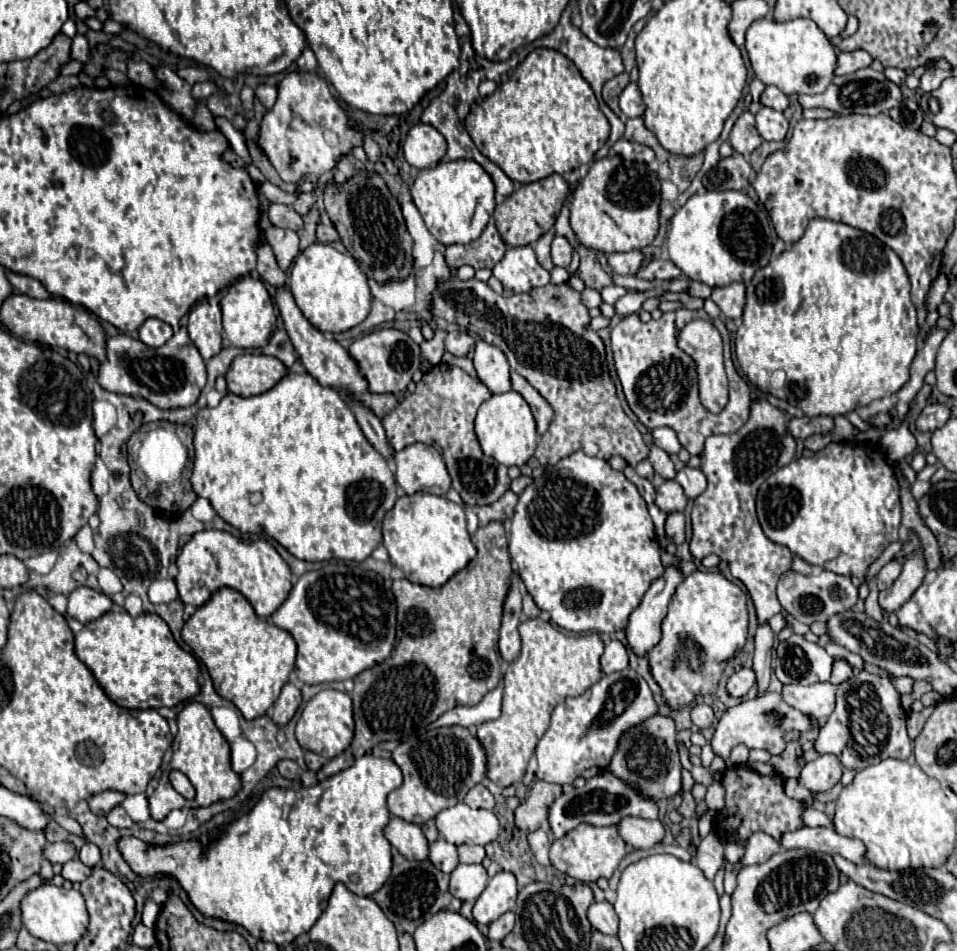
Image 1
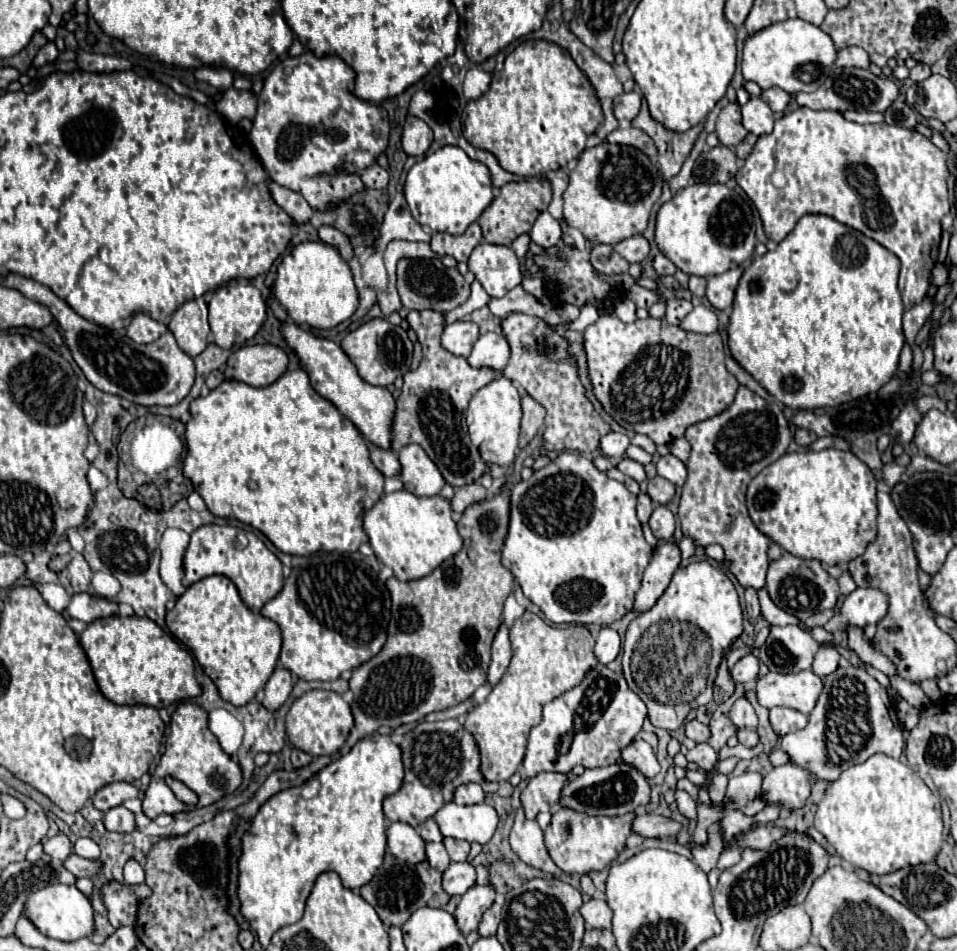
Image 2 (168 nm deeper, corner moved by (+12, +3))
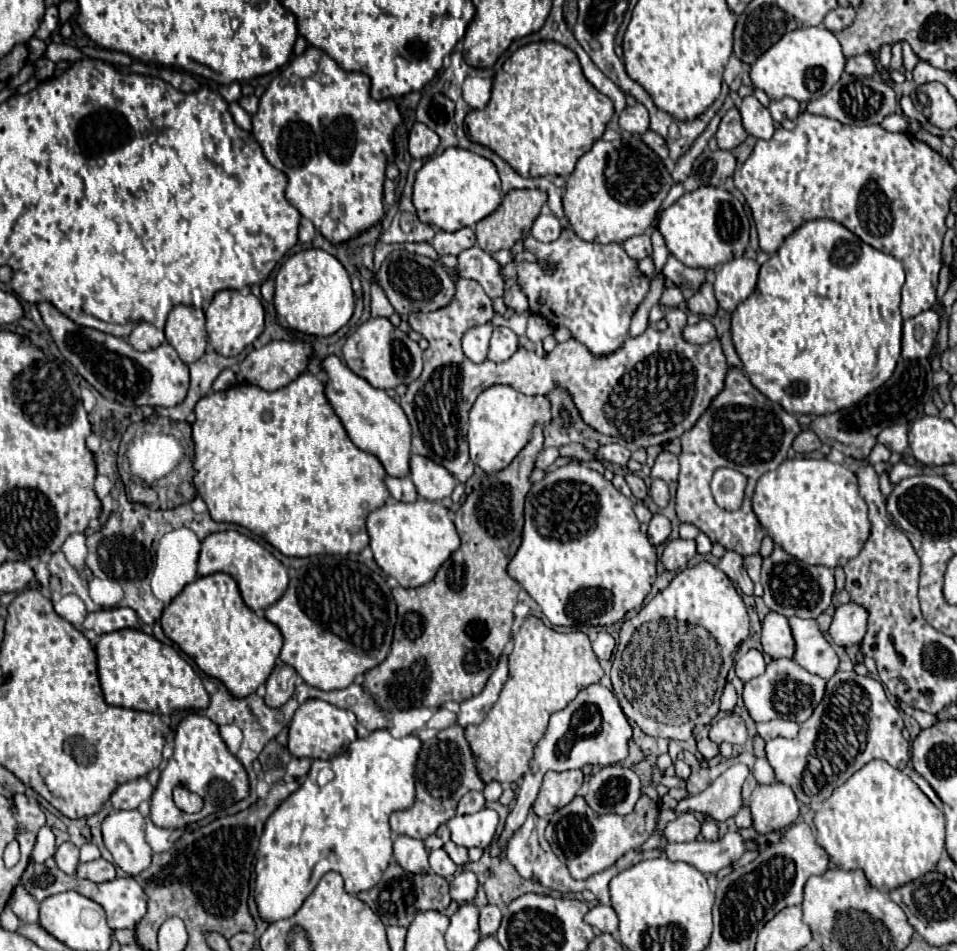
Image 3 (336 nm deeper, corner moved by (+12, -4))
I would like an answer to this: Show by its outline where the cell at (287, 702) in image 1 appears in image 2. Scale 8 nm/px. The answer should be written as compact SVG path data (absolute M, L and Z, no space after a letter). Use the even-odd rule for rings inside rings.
M277 667L271 675L271 679L267 681L265 685L265 691L263 691L263 705L269 709L269 711L277 711L285 701L287 697L291 695L291 689L293 689L293 679L291 679L291 673L285 669L285 667Z

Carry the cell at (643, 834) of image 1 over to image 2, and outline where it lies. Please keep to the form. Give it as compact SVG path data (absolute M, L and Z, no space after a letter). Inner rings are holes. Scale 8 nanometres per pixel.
M639 813L633 821L633 831L643 837L675 837L681 831L681 823L653 813Z

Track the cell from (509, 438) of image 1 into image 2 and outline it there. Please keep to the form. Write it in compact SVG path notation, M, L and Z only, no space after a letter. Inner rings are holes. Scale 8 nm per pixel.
M497 377L483 389L479 389L467 409L467 427L471 443L479 449L479 455L489 465L511 467L515 453L519 449L519 425L521 425L521 397L517 387L505 379Z

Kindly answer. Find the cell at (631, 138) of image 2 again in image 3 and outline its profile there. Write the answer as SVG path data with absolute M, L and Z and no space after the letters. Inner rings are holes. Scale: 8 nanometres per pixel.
M647 130L643 136L641 136L641 140L663 160L663 162L667 162L667 144L665 144L665 140L659 136L659 134L655 134L655 132L651 132L651 130Z

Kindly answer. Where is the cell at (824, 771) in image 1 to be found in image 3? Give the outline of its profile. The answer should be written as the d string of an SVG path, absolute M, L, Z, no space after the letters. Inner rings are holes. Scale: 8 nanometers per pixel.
M759 784L749 800L753 826L759 834L791 826L799 816L799 800L795 792L783 784Z

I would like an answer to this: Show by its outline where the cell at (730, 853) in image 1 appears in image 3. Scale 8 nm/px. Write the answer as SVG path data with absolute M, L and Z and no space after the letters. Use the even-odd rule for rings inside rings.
M743 806L743 808L739 810L739 814L735 816L735 824L737 824L739 830L743 830L743 828L753 828L753 818L751 818L751 812L749 812L747 806Z

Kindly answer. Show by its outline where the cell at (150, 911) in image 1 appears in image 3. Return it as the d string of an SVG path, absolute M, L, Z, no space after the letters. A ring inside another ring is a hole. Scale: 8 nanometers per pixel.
M137 810L111 812L103 820L103 842L115 864L129 876L141 874L151 864L151 848L145 842L145 818Z

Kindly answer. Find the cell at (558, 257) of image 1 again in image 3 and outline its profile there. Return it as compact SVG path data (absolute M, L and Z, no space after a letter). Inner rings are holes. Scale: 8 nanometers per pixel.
M541 214L531 228L531 236L539 242L553 242L559 238L559 234L561 234L561 224L553 214Z

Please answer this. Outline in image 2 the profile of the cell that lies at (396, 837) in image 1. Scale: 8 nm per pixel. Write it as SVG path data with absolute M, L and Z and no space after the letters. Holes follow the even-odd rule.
M391 823L387 829L387 843L395 857L407 863L419 863L425 859L425 841L407 823Z

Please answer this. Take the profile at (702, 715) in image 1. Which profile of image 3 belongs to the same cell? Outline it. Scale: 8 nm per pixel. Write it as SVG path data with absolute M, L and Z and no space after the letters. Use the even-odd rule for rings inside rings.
M701 738L699 742L697 742L697 750L703 754L703 758L713 758L717 752L719 752L719 746L715 744L715 742L711 742L709 738Z

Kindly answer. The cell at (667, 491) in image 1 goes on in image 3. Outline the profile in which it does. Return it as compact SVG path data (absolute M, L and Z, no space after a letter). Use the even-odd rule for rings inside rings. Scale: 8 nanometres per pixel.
M653 480L649 494L651 494L653 502L655 502L659 508L665 508L665 506L667 506L667 502L669 502L669 486L667 486L663 480Z

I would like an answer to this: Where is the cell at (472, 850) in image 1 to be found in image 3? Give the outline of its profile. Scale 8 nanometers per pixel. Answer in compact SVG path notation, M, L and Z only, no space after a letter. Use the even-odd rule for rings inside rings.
M447 842L443 848L445 848L445 852L449 854L449 858L451 858L457 866L463 866L463 864L469 862L469 858L467 858L467 848L457 846L455 842Z

